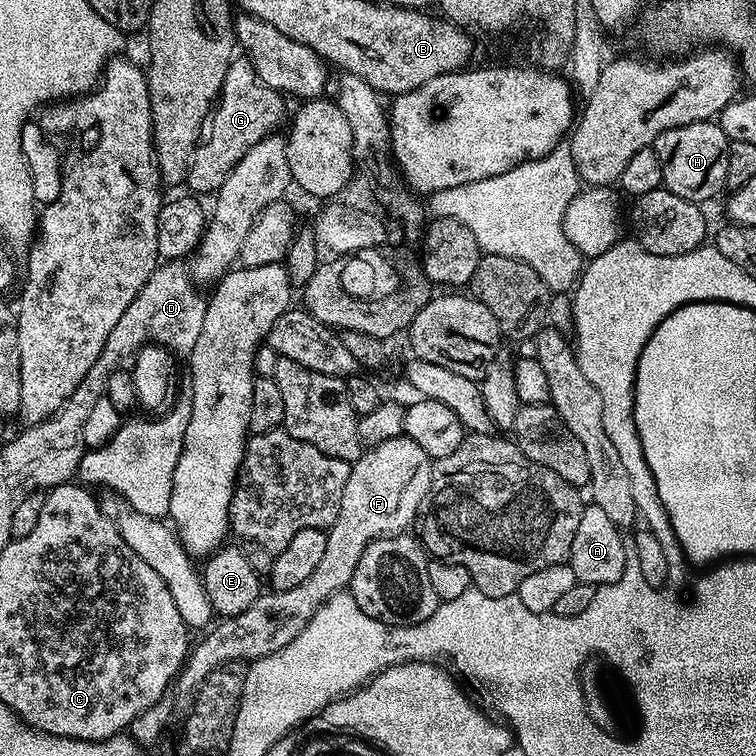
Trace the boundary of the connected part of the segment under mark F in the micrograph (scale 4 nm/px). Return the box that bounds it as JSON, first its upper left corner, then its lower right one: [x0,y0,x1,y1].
[174,435,433,694]

